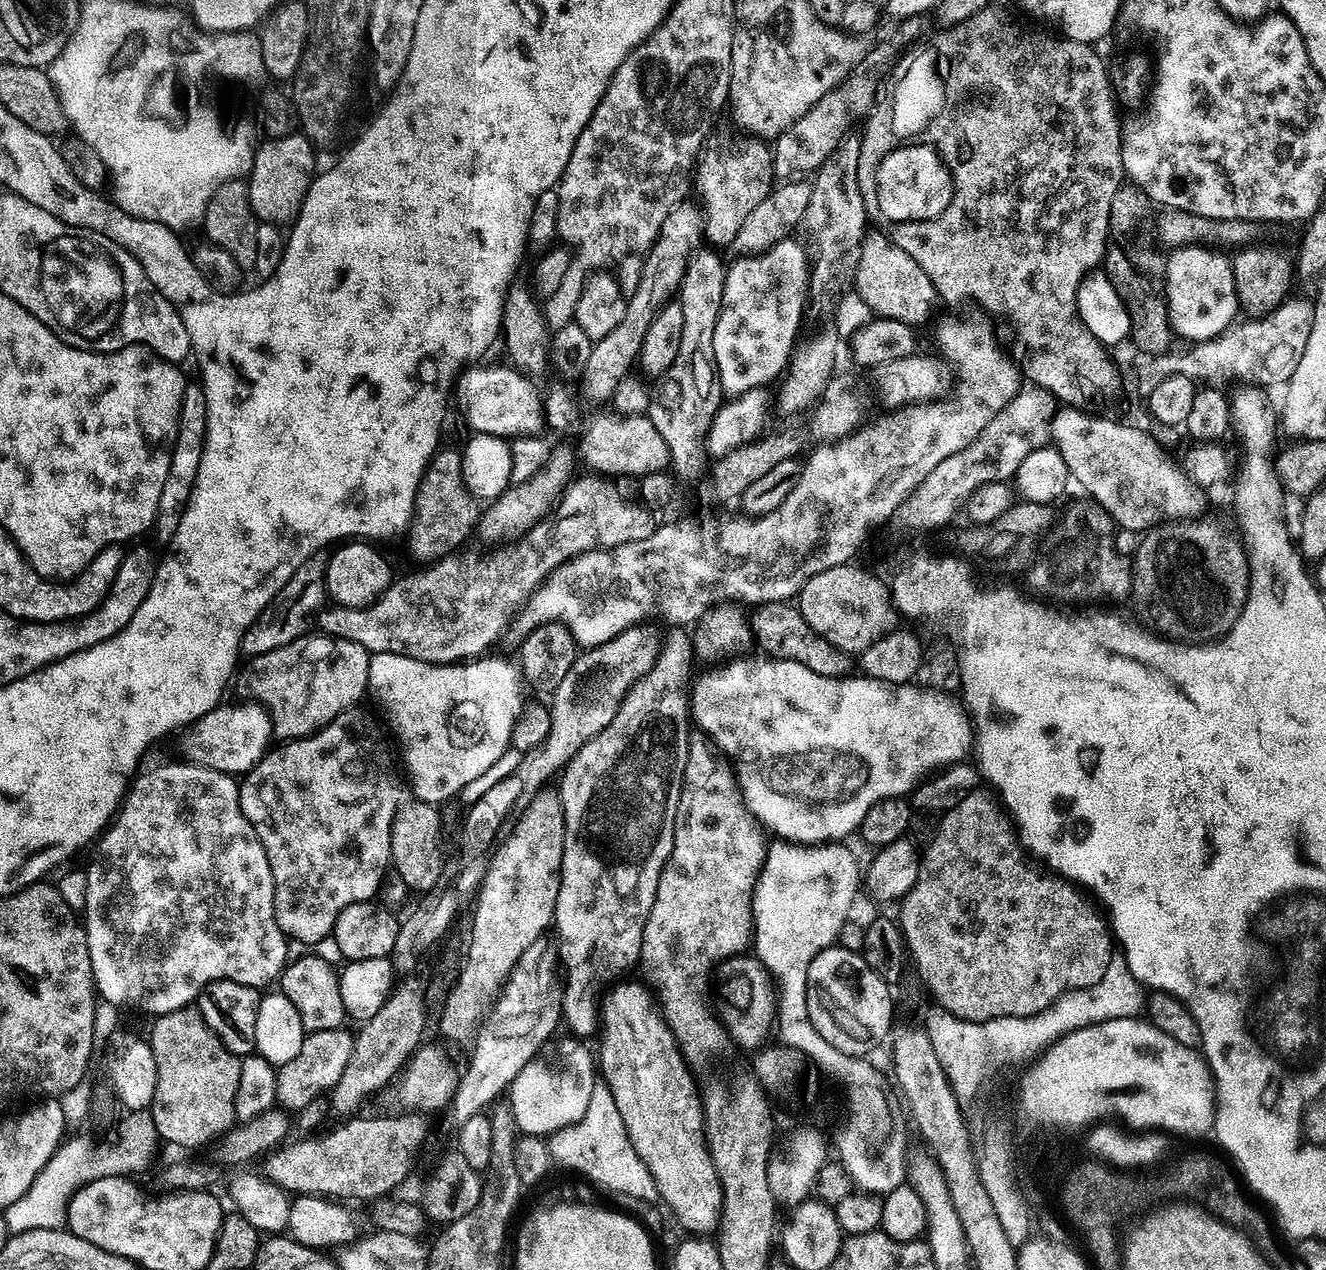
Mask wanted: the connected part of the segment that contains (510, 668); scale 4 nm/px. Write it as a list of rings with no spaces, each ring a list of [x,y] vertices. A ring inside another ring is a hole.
[[[376,652],[369,657],[367,682],[369,697],[372,696],[381,708],[389,731],[394,732],[400,744],[400,760],[403,767],[406,766],[404,772],[413,797],[435,806],[442,805],[443,800],[451,796],[457,797],[468,783],[502,756],[511,745],[512,726],[526,702],[525,697],[520,697],[519,667],[513,661],[511,664],[508,660],[492,658],[490,654],[467,662],[432,664],[408,655]]]

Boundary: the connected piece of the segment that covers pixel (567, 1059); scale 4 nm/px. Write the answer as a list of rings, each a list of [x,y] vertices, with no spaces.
[[[580,1038],[553,1039],[544,1045],[514,1078],[506,1093],[517,1129],[525,1136],[547,1138],[582,1118],[598,1082],[598,1060]]]

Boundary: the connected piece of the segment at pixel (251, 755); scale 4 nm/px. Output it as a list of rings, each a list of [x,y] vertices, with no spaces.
[[[243,702],[244,704],[221,703],[214,710],[210,710],[202,718],[198,718],[193,724],[189,724],[183,729],[180,740],[180,752],[185,761],[189,764],[200,764],[203,768],[227,772],[229,774],[247,774],[257,762],[264,757],[264,753],[269,751],[270,743],[273,739],[272,720],[268,717],[260,704],[255,702]]]

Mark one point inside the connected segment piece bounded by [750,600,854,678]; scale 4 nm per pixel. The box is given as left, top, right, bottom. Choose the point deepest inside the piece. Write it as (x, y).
(782, 633)

